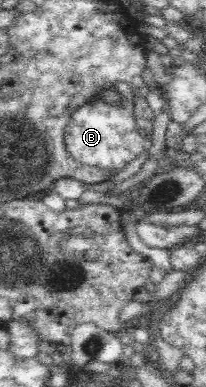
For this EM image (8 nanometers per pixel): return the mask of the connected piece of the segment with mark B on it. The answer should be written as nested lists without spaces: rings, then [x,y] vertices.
[[[125,82],[117,83],[114,87],[126,98],[124,107],[109,107],[101,101],[98,94],[91,102],[72,113],[68,125],[64,129],[64,147],[69,157],[84,166],[96,167],[102,171],[117,171],[125,169],[133,160],[139,159],[148,153],[152,145],[152,139],[148,139],[139,130],[136,123],[136,111],[134,110],[134,92],[132,87]]]

